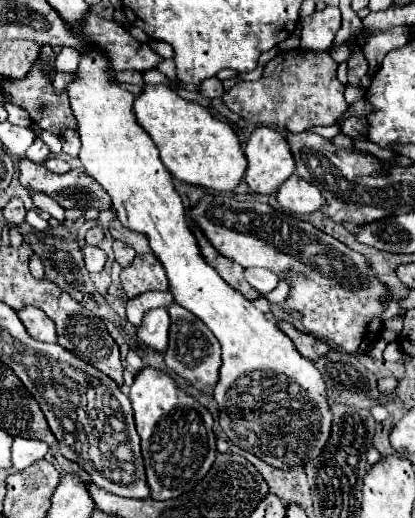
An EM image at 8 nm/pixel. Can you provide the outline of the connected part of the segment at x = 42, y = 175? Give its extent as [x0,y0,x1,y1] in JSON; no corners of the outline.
[18,159,112,211]

